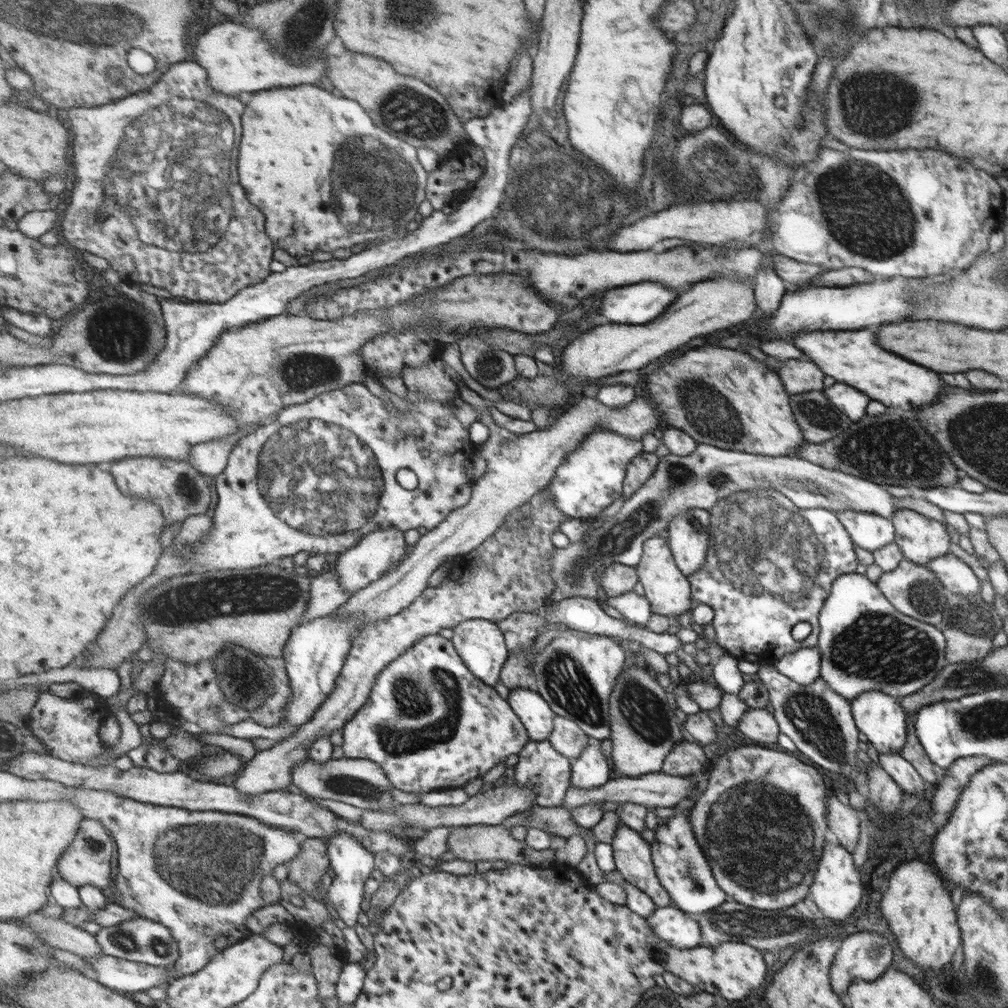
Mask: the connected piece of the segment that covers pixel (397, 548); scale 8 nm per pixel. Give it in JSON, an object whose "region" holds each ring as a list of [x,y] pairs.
{"region":[[[380,528],[371,534],[364,535],[357,546],[337,554],[337,559],[332,568],[340,576],[340,585],[349,592],[357,592],[367,588],[371,583],[379,580],[387,571],[403,560],[407,554],[406,533],[393,528]]]}

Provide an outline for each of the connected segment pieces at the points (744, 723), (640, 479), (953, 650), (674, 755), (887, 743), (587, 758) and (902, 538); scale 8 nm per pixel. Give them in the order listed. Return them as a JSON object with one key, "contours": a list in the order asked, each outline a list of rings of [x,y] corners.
{"contours":[[[[765,708],[747,709],[738,720],[736,728],[756,743],[776,742],[780,732],[774,716]]],[[[645,452],[634,456],[628,463],[624,472],[621,496],[629,499],[646,481],[657,466],[659,457],[654,452]]],[[[945,628],[943,632],[947,632],[947,660],[949,663],[978,661],[993,650],[989,638],[969,636],[953,628]]],[[[681,740],[676,742],[662,763],[661,771],[671,776],[687,776],[701,770],[707,757],[702,747]]],[[[878,690],[862,692],[850,701],[850,713],[858,731],[865,734],[878,754],[898,753],[905,746],[908,730],[905,730],[905,714],[896,697]]],[[[590,741],[572,761],[572,786],[587,790],[605,784],[612,777],[607,761],[599,742]]],[[[897,509],[890,518],[894,528],[894,542],[903,558],[924,565],[947,552],[949,536],[943,524],[923,516],[920,512]]]]}

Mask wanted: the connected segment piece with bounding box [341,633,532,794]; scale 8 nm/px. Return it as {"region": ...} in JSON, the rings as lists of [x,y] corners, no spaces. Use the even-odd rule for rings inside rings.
{"region":[[[440,633],[419,639],[413,647],[407,649],[405,654],[402,654],[397,660],[394,660],[394,662],[378,676],[378,680],[371,691],[370,699],[365,703],[365,706],[362,706],[361,710],[358,710],[358,714],[355,715],[341,731],[344,734],[344,743],[341,747],[345,757],[366,758],[378,762],[387,771],[395,788],[418,794],[443,789],[462,789],[469,780],[481,778],[485,776],[491,768],[499,766],[503,760],[505,761],[507,756],[511,756],[511,754],[519,756],[520,752],[532,740],[530,732],[519,716],[517,716],[514,708],[510,705],[510,701],[503,698],[494,687],[489,686],[485,681],[475,676],[467,666],[464,658],[458,653],[454,641],[443,637]]]}

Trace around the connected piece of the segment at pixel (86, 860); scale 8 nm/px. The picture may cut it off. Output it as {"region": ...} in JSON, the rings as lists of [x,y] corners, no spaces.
{"region":[[[84,819],[74,843],[67,848],[66,854],[60,860],[58,871],[61,877],[72,882],[77,888],[87,886],[95,886],[99,890],[107,888],[113,876],[113,864],[111,864],[113,852],[115,852],[115,844],[107,828],[97,820]]]}

